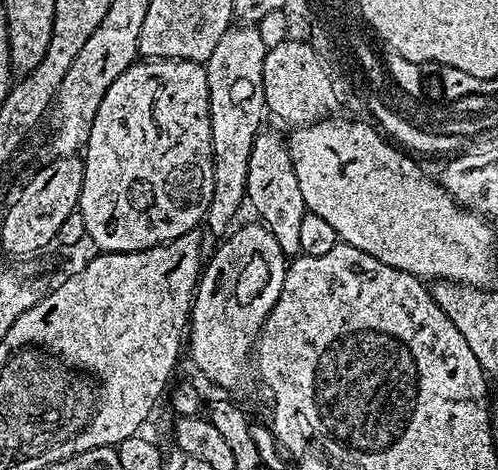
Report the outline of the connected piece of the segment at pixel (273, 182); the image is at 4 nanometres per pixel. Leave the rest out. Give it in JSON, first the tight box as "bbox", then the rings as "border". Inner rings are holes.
{"bbox":[246,131,308,258],"border":[[[259,131],[252,142],[252,154],[248,158],[248,182],[246,200],[254,207],[257,219],[280,242],[280,250],[286,257],[293,258],[302,252],[300,225],[308,211],[300,182],[296,178],[296,166],[292,166],[290,145],[285,135],[278,132]]]}

